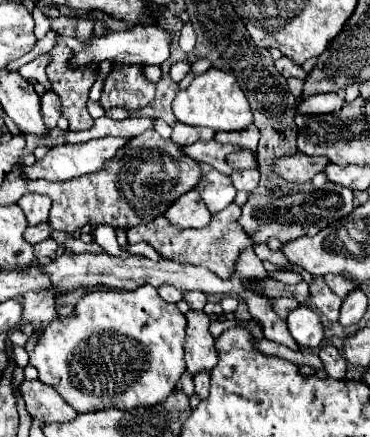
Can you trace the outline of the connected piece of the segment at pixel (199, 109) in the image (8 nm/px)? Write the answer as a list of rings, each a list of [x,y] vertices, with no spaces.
[[[210,68],[208,72],[196,76],[186,90],[180,90],[172,102],[172,112],[182,124],[208,126],[208,128],[226,130],[226,132],[242,130],[252,124],[250,104],[244,92],[238,88],[238,82],[234,80],[234,76],[218,68]]]

